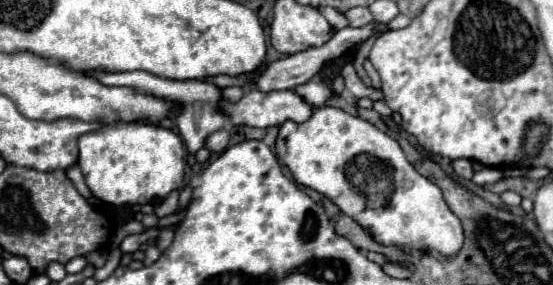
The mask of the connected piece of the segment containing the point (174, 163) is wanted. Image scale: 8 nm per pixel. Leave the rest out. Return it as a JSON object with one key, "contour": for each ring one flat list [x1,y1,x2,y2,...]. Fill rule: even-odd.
{"contour":[[112,123,100,131,90,131,78,139,78,165,92,195,116,207,134,207,160,201,182,187,184,143,160,125,152,123]]}

